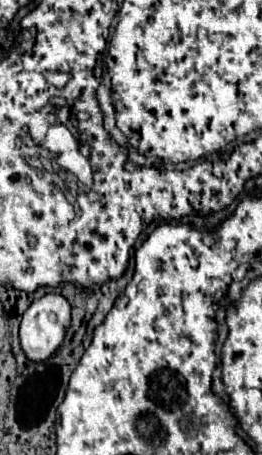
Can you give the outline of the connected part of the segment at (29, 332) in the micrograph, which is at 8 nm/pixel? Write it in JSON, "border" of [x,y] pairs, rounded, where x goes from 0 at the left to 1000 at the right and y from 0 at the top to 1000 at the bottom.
{"border":[[[233,646],[134,659],[80,703],[80,765],[118,796],[179,796],[218,774],[271,708],[271,673]]]}

